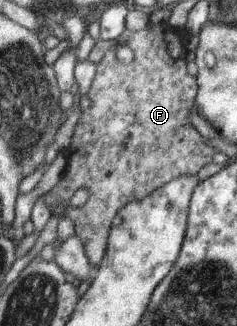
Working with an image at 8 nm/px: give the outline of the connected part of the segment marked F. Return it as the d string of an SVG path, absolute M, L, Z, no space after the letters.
M147 22L145 28L136 31L123 29L116 42L127 46L133 53L133 59L128 64L120 63L115 57L115 47L110 47L95 64L95 74L86 92L89 106L82 110L69 145L63 150L65 165L62 176L41 196L51 214L56 202L67 202L79 187L88 190L86 203L73 210L73 214L65 212L65 216L72 222L74 234L83 243L84 253L93 268L103 260L111 222L121 208L131 201L142 199L175 176L195 175L200 168L205 170L205 166L217 158L217 146L205 141L201 130L193 126L198 82L188 73L189 38L184 31L172 29L167 22Z

